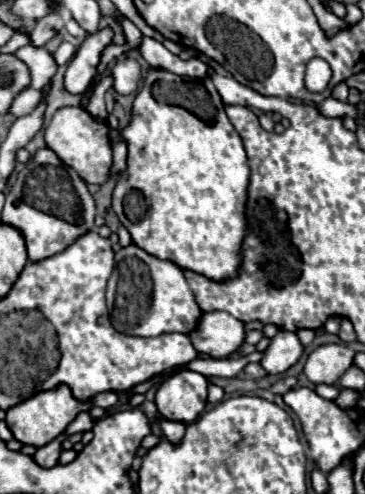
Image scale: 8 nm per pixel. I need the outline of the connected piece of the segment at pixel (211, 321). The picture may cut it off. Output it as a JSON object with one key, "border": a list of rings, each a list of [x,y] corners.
{"border":[[[224,311],[204,313],[198,327],[190,333],[190,341],[198,353],[214,359],[224,359],[244,343],[244,323]]]}

